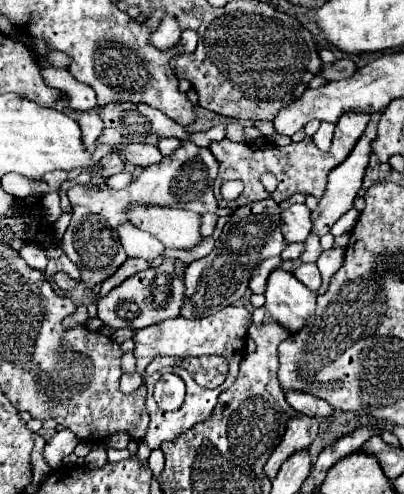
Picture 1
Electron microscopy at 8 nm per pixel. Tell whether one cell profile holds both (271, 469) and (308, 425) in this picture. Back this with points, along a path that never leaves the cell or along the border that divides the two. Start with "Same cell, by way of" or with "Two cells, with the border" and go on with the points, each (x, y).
Same cell, by way of (289, 446)

